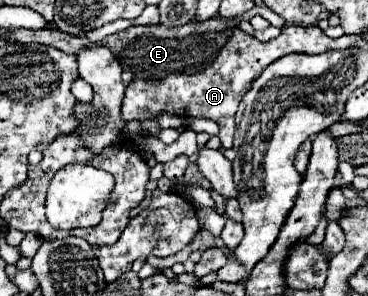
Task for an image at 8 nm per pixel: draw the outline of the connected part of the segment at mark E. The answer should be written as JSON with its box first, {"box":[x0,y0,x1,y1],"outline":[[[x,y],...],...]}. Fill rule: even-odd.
{"box":[102,17,238,81],"outline":[[[214,17],[204,23],[190,21],[174,29],[168,29],[164,25],[156,27],[134,25],[128,27],[126,31],[108,35],[106,39],[102,39],[102,45],[114,53],[122,69],[132,71],[132,79],[160,81],[164,79],[164,75],[170,73],[200,73],[206,67],[210,67],[212,61],[218,57],[222,45],[226,45],[226,41],[232,37],[236,25],[238,23],[234,19],[222,19],[222,17]]]}

